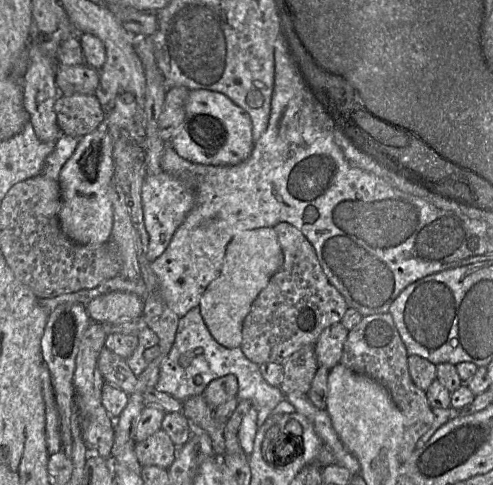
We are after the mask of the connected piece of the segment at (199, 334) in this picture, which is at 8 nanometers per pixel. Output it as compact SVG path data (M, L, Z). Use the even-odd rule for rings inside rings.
M199 306L181 317L172 345L160 365L160 373L155 388L183 402L186 399L202 395L208 384L214 379L232 374L238 380L238 400L249 400L258 412L258 429L272 415L274 408L284 400L280 387L271 386L263 378L259 365L250 361L240 347L226 348L220 345L210 334Z

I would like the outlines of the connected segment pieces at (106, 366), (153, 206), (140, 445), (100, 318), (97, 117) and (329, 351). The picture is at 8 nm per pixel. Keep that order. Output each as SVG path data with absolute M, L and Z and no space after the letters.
M104 346L98 356L98 367L108 382L127 394L131 395L138 390L138 376L134 374L126 359Z
M162 171L144 178L141 194L144 223L149 234L147 259L152 263L166 250L173 235L192 210L195 193L192 187L183 183L182 179Z
M163 428L135 444L135 453L142 466L155 465L165 469L174 463L178 449Z
M115 291L94 298L86 305L92 321L112 324L142 316L144 299L132 292Z
M95 94L59 96L54 110L61 134L78 139L95 131L107 113Z
M341 322L323 330L314 345L318 366L331 370L340 363L347 334L348 330Z

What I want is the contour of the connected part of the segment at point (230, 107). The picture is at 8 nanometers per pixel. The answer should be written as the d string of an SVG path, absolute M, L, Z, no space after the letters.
M189 91L184 122L170 141L177 154L193 163L211 166L234 166L246 161L254 148L249 114L220 92Z

